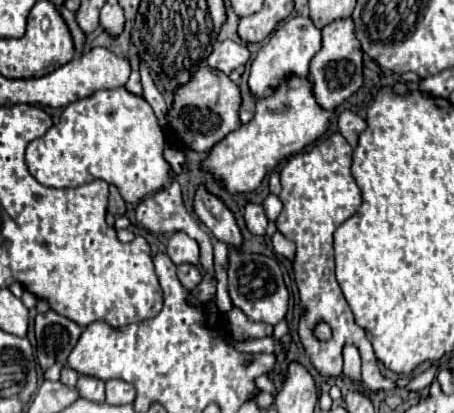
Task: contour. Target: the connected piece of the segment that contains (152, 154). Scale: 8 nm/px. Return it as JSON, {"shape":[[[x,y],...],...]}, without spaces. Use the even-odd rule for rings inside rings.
{"shape":[[[126,88],[100,90],[90,98],[64,108],[60,122],[26,148],[30,174],[44,186],[68,188],[92,180],[104,180],[118,188],[128,204],[138,204],[172,180],[172,168],[162,156],[164,132],[160,130],[150,104]]]}

